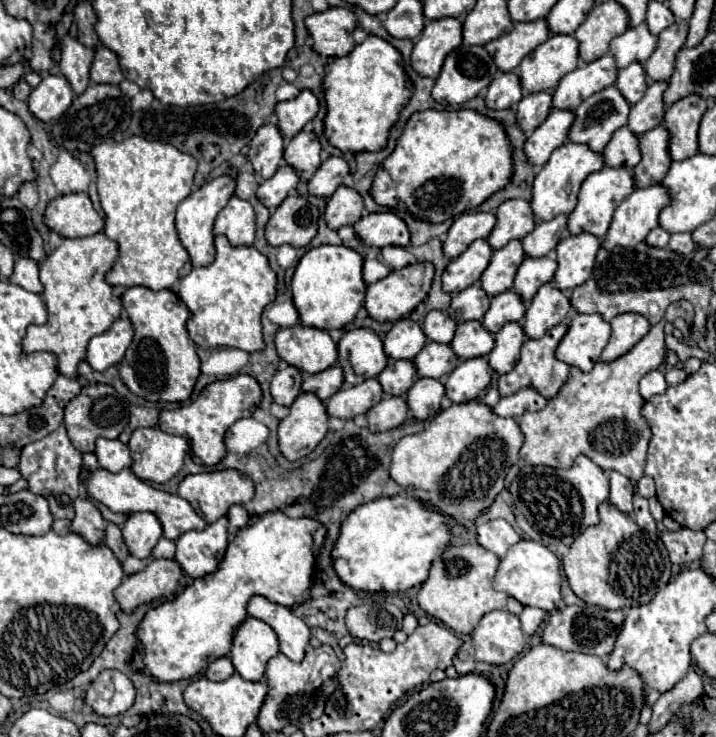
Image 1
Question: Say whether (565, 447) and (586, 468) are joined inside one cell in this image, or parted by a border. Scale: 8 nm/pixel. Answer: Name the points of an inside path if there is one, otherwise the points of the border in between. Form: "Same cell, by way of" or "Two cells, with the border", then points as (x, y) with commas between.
Two cells, with the border (521, 460), (533, 466), (545, 465), (555, 467), (556, 469), (570, 469), (576, 457), (586, 455), (600, 469), (608, 473)

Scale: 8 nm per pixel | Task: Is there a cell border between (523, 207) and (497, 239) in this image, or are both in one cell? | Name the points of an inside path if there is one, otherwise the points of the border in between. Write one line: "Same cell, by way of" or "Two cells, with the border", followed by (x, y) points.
Same cell, by way of (505, 229)

